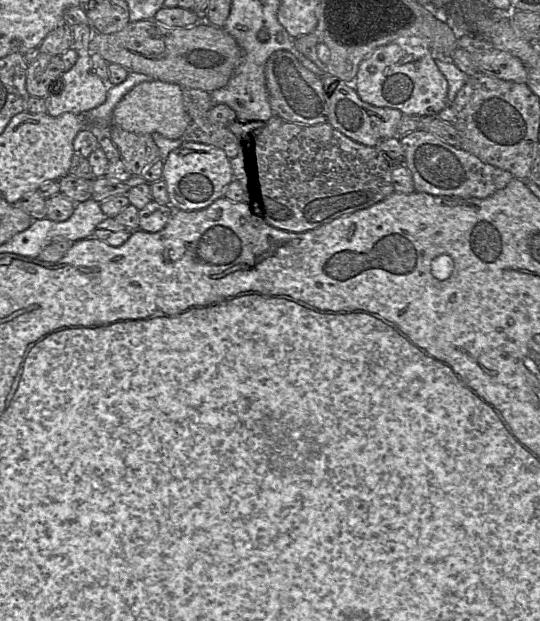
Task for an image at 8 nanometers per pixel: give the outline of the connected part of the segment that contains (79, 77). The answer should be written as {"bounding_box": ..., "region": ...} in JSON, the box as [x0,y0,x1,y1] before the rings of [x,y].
{"bounding_box":[44,24,109,117],"region":[[[78,24],[72,27],[71,48],[77,52],[78,59],[74,66],[64,72],[50,87],[48,95],[44,97],[48,115],[52,117],[65,113],[84,115],[106,101],[109,85],[92,71],[89,43],[93,32],[90,24]]]}

